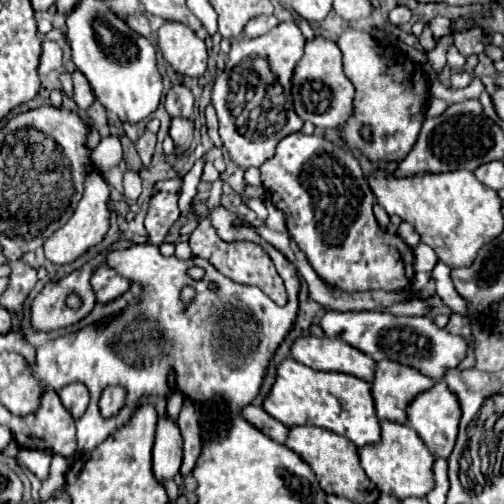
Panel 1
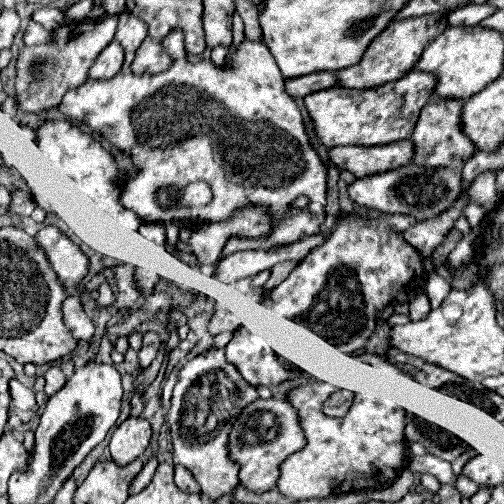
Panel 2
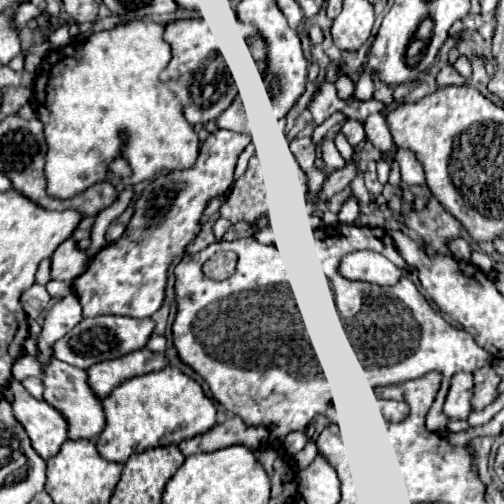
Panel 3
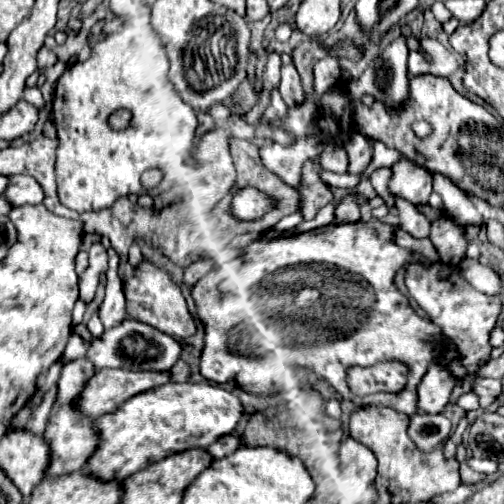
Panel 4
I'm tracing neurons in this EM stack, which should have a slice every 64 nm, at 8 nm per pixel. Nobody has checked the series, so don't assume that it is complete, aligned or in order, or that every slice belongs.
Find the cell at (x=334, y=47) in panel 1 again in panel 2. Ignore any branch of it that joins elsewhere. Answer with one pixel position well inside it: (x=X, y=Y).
(x=258, y=449)

